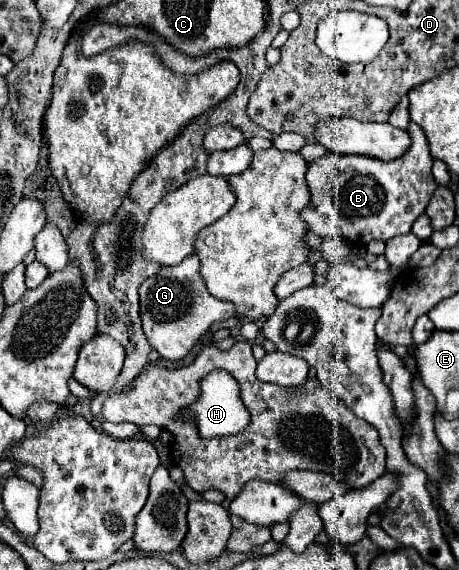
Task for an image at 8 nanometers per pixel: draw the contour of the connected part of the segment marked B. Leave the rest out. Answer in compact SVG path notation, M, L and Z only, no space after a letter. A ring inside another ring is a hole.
M409 123L407 133L413 145L395 161L379 161L363 155L327 153L325 157L309 163L305 181L311 193L307 207L301 211L301 219L307 231L327 237L343 237L355 245L367 245L369 241L387 241L395 235L411 231L415 219L425 211L437 183L431 175L433 157L425 143L425 135L419 125Z

